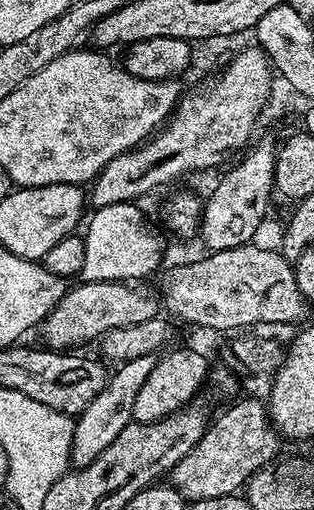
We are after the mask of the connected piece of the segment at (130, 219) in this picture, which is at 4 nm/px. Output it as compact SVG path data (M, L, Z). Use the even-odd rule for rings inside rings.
M125 201L99 206L87 220L83 234L85 243L84 267L80 277L83 282L121 281L128 283L152 274L164 257L163 232L156 233L145 213L135 202Z

